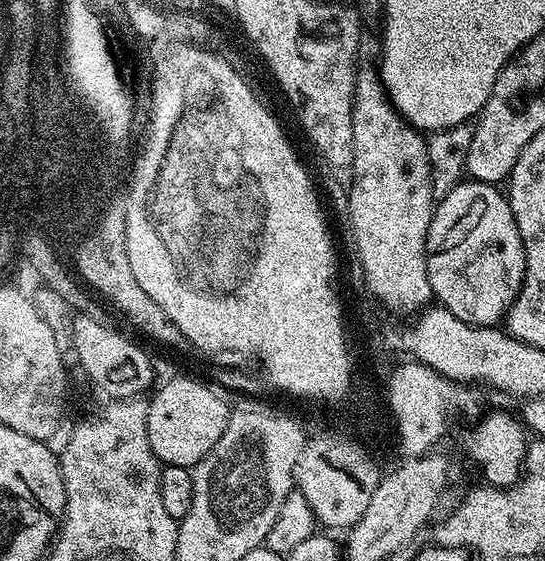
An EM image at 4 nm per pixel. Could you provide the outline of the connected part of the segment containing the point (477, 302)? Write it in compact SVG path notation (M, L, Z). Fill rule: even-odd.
M456 182L437 200L430 219L426 234L430 294L460 321L493 327L518 295L526 272L526 254L505 194L492 183L465 182Z

